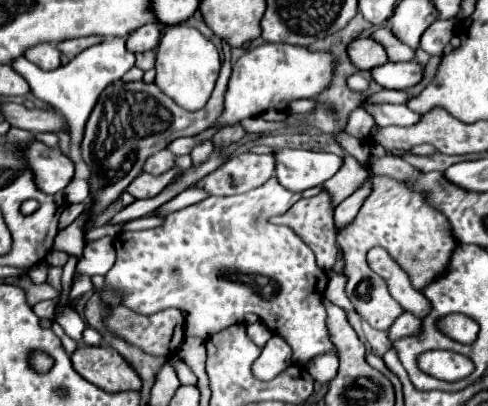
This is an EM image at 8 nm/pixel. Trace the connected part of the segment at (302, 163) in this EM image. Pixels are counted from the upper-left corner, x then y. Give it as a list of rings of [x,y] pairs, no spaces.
[[[280,149],[274,157],[278,159],[278,183],[294,193],[302,193],[310,187],[322,185],[326,179],[334,177],[336,171],[344,165],[344,159],[338,155],[302,149]]]

